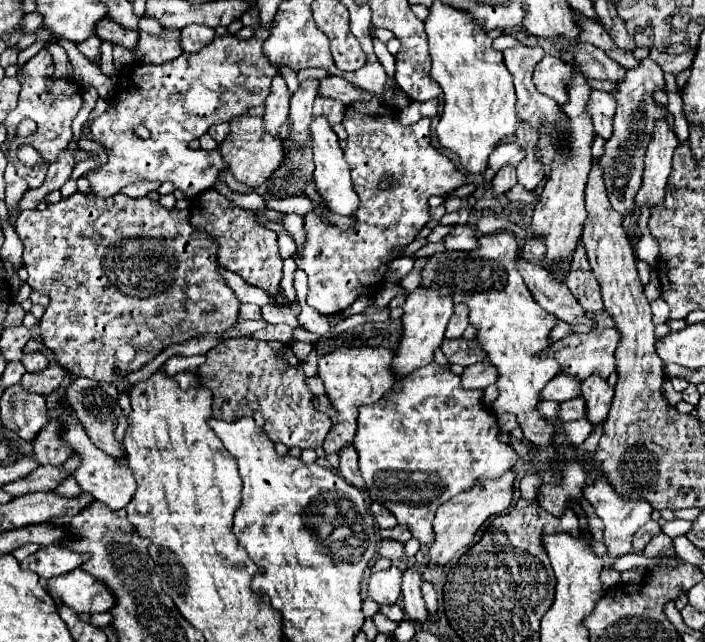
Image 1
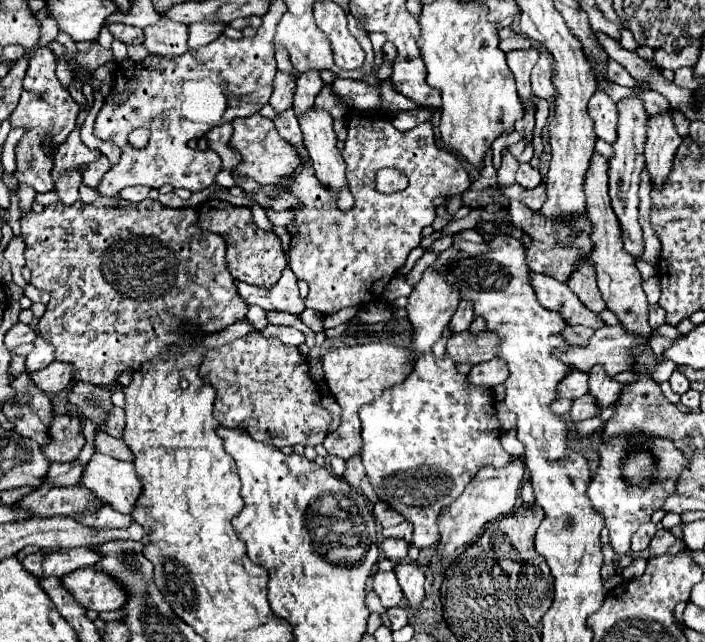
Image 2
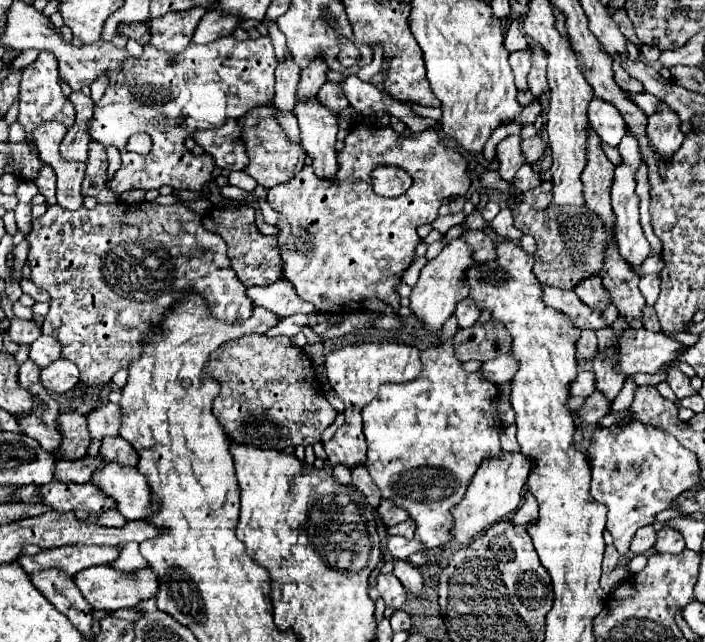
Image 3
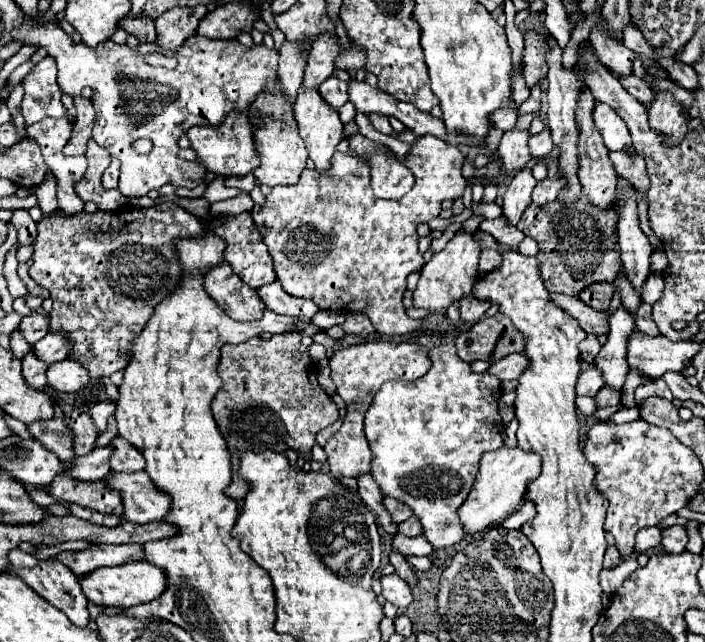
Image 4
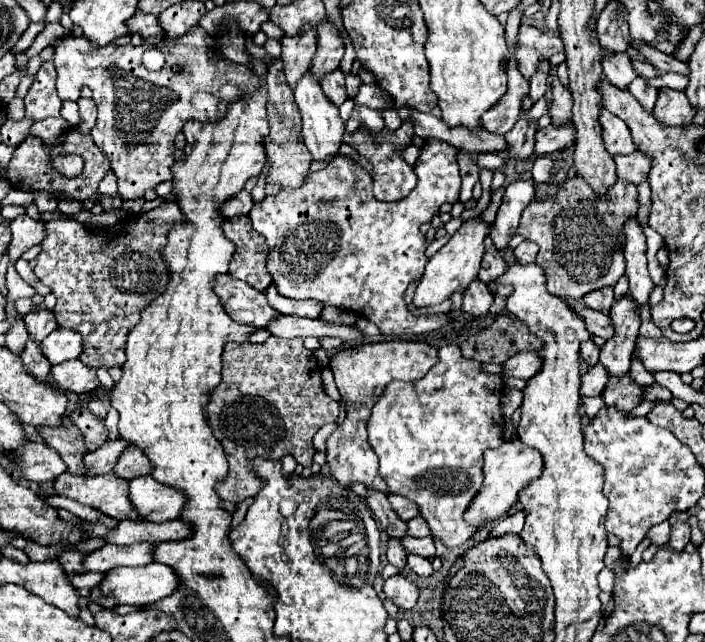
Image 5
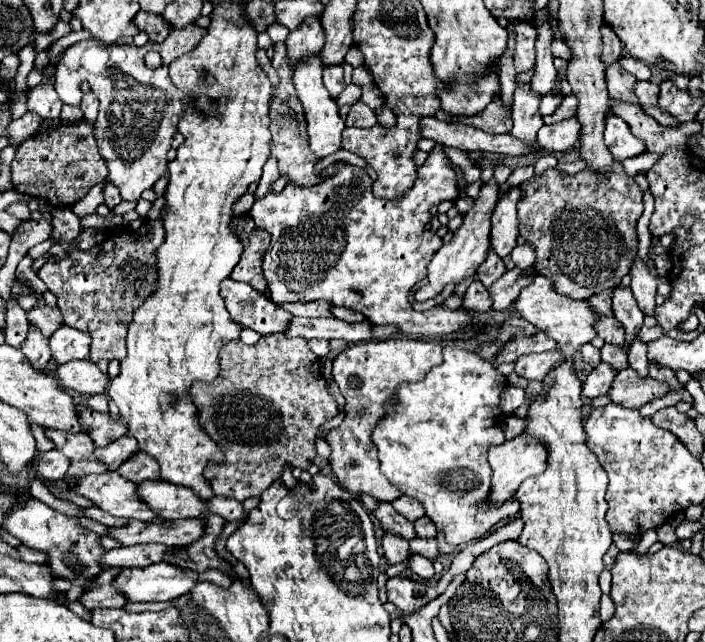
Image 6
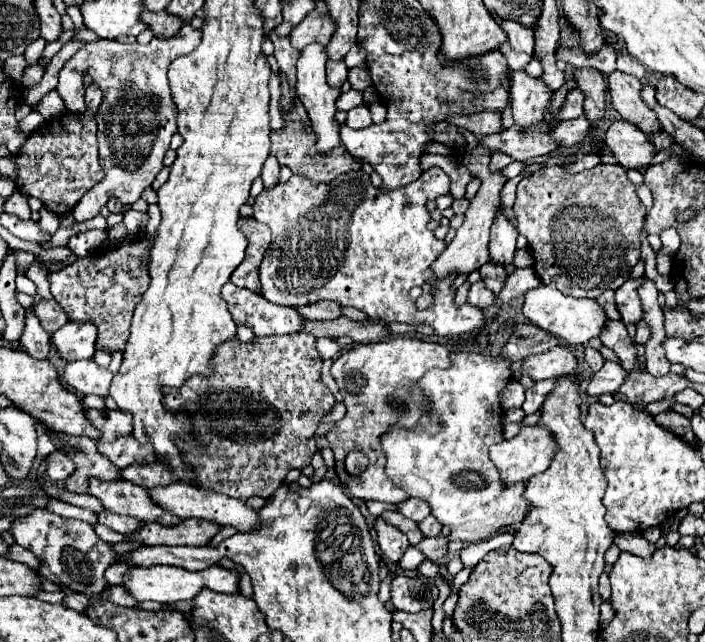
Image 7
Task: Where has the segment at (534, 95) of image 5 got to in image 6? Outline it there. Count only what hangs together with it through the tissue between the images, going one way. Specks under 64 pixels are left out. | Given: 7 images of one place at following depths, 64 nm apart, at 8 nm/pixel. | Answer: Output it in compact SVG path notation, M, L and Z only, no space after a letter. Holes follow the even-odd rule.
M546 8L536 14L536 30L538 30L538 40L536 40L536 66L534 66L534 76L532 76L532 90L536 94L548 94L556 86L556 68L552 64L552 52L550 52L550 40L554 38L550 24L548 24L548 14Z

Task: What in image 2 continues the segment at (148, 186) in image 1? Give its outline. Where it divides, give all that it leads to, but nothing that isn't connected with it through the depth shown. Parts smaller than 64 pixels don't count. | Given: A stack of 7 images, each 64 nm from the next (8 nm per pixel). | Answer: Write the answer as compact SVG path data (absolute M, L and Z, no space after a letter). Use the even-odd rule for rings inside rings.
M128 186L128 188L124 188L120 192L120 196L126 198L126 200L130 200L130 202L140 202L140 200L148 198L150 190L151 188L147 186Z

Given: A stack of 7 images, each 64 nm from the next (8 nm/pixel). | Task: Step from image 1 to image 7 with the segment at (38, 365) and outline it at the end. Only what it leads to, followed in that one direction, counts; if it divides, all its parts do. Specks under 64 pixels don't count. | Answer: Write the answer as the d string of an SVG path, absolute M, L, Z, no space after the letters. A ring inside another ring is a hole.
M68 322L52 334L52 344L56 346L62 360L82 360L94 356L96 326L94 324L76 324Z

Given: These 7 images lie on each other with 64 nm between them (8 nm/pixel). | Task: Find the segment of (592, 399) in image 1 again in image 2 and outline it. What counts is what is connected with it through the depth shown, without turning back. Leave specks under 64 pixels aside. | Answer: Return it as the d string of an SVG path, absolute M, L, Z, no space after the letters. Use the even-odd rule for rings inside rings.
M592 368L588 378L588 394L600 404L600 410L612 406L620 394L620 384L604 374L602 368Z

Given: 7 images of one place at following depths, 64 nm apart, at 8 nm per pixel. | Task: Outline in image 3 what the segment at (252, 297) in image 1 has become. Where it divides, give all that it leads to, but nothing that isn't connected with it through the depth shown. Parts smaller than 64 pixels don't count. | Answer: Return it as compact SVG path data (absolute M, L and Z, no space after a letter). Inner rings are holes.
M278 280L272 286L250 286L246 288L246 296L256 304L264 306L266 310L274 312L276 316L292 316L292 314L310 314L314 310L312 304L304 302L300 296L296 296L296 288L288 284L288 280Z

